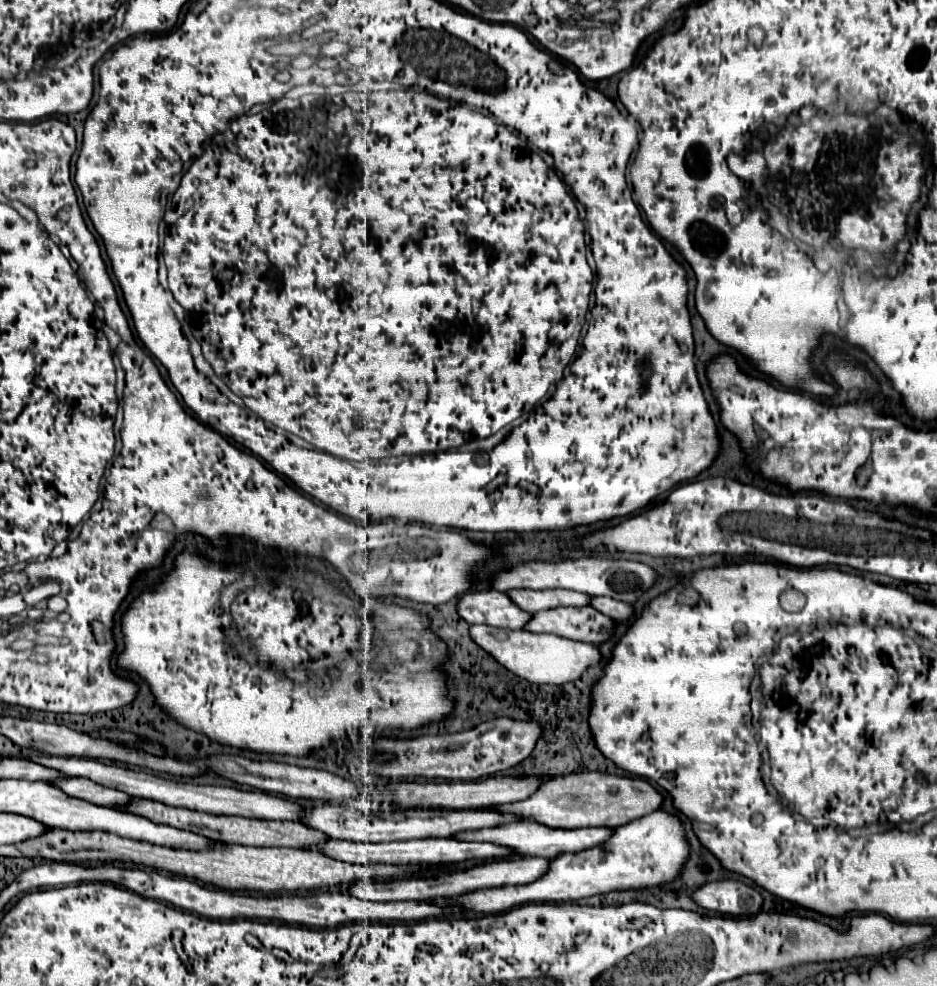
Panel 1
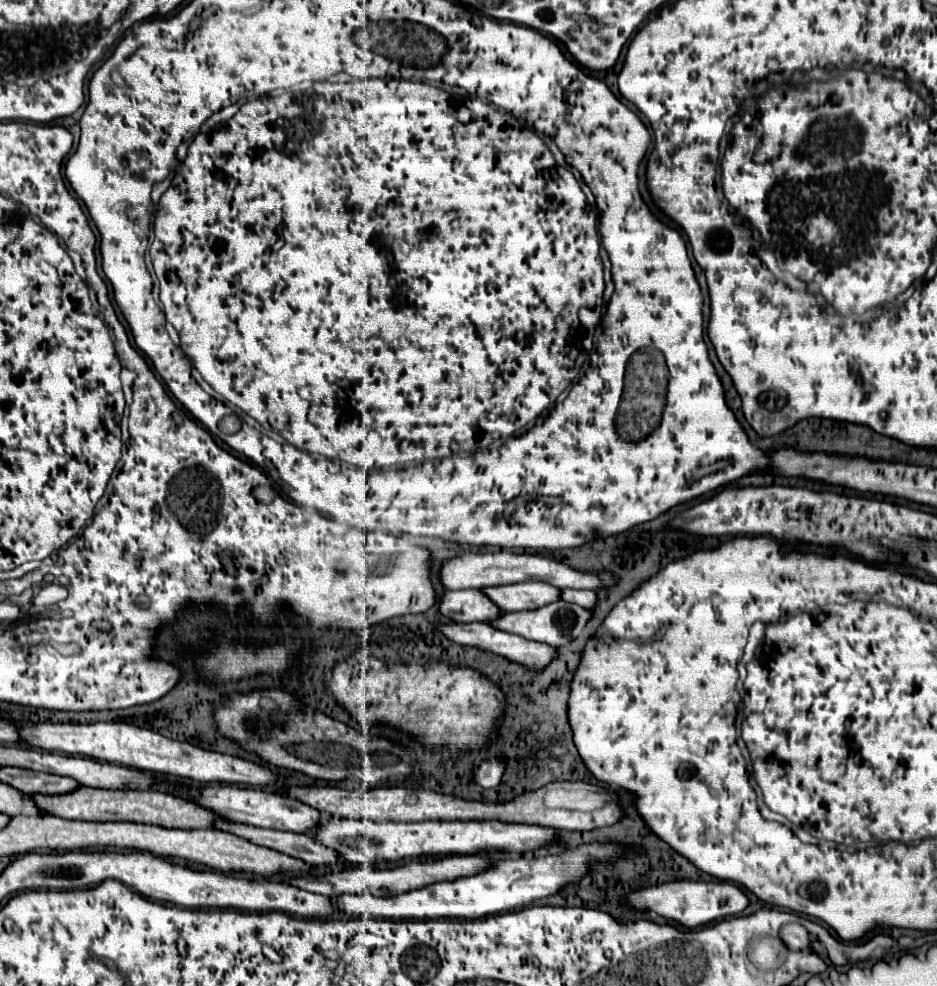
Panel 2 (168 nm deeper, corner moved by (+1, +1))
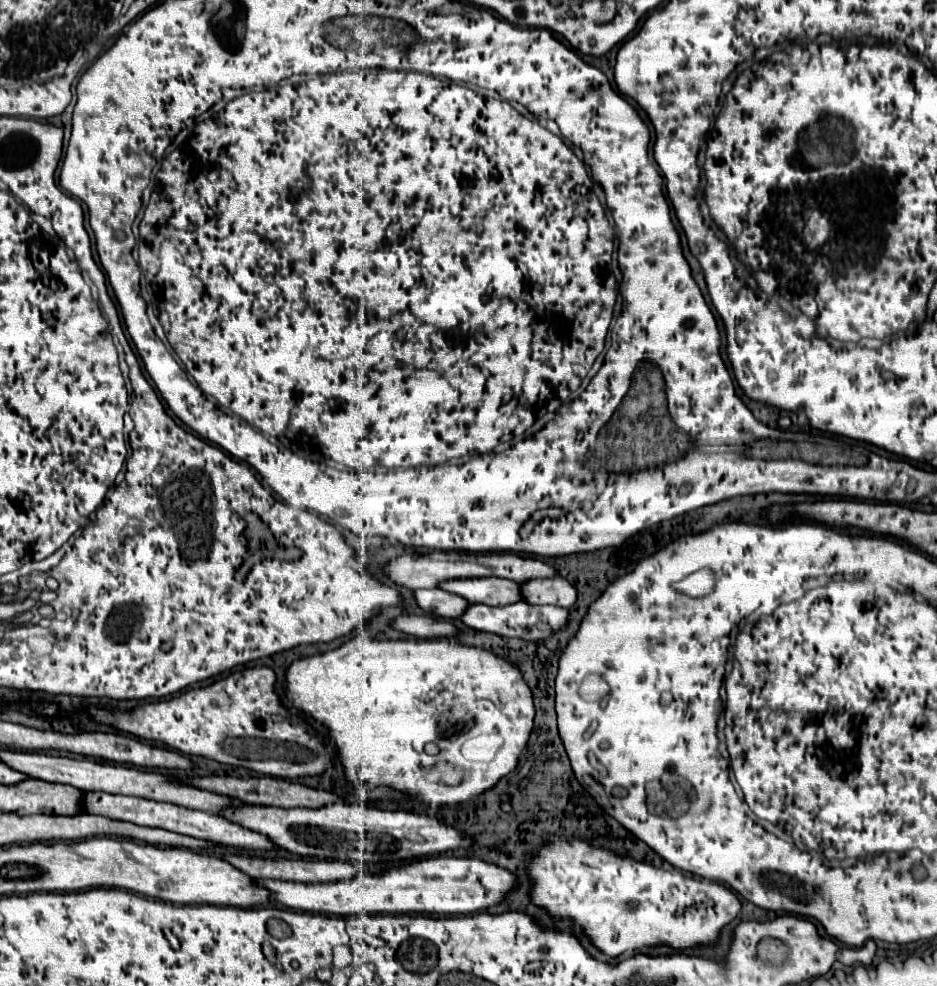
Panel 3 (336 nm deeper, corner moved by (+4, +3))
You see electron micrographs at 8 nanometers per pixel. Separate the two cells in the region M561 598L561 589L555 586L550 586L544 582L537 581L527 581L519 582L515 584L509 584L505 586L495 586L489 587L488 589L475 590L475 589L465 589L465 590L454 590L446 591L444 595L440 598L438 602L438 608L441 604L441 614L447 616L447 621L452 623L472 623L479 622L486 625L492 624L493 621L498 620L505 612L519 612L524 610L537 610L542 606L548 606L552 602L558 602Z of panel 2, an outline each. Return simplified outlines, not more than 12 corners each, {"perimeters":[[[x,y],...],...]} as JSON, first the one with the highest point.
{"perimeters":[[[527,581],[482,593],[503,612],[537,610],[558,602],[561,589]],[[482,590],[446,591],[438,602],[452,623],[492,624],[504,614]]]}

